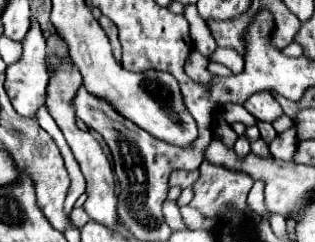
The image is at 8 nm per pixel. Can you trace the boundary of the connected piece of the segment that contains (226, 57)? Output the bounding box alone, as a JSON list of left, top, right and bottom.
[212,47,244,75]

